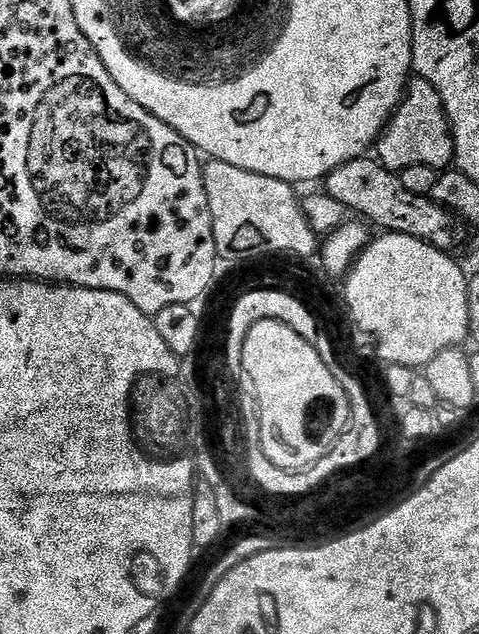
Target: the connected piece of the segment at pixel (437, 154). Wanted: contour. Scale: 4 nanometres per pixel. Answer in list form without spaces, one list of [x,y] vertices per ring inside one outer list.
[[[417,76],[409,80],[400,106],[384,126],[384,132],[374,146],[374,153],[380,164],[391,173],[398,174],[406,171],[406,167],[434,167],[444,171],[455,162],[452,125],[444,110],[442,95],[434,91],[434,83]]]

